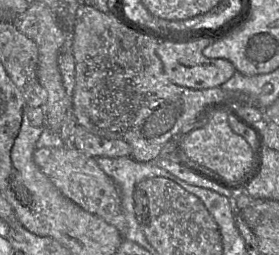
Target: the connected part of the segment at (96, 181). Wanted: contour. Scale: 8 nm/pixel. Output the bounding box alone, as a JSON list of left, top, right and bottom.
[33,147,127,235]

